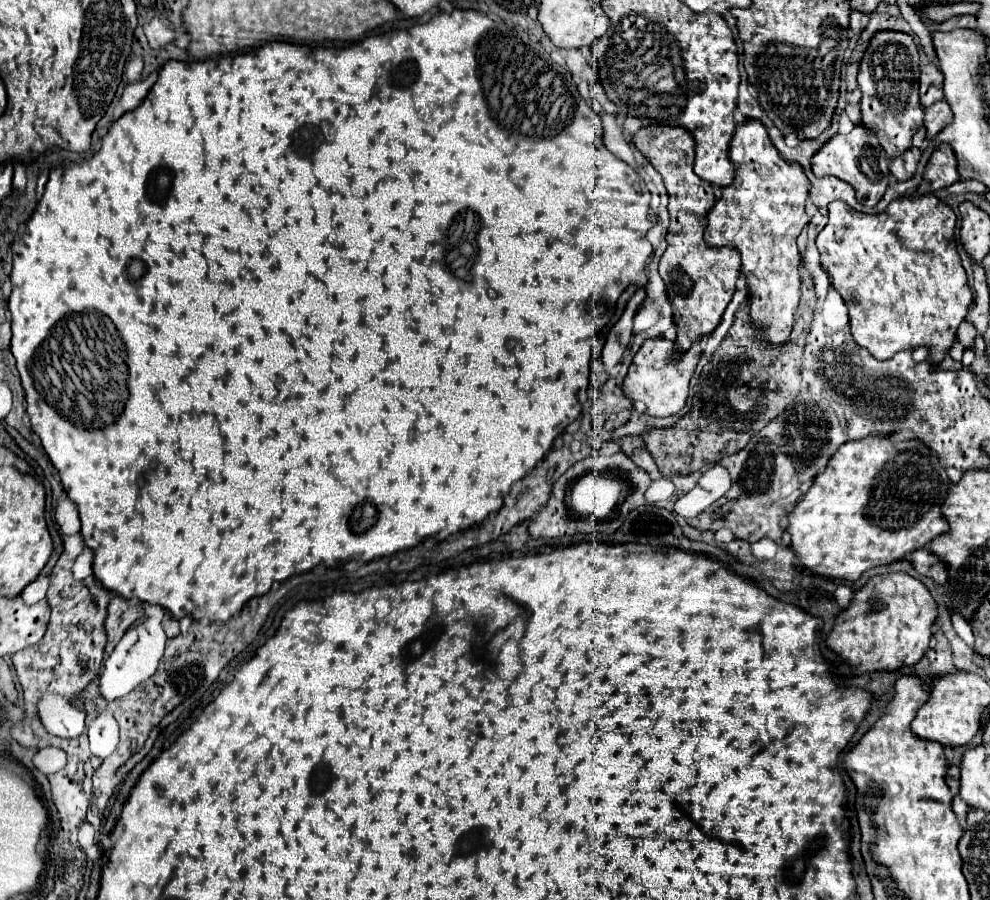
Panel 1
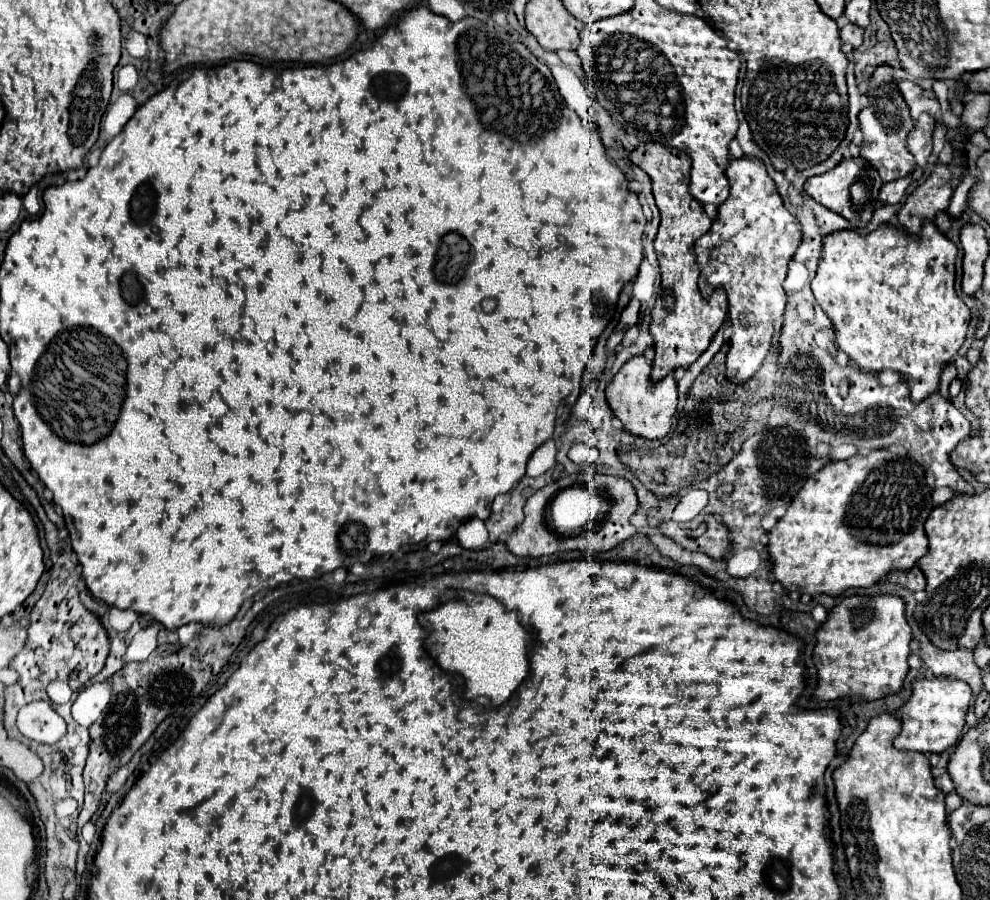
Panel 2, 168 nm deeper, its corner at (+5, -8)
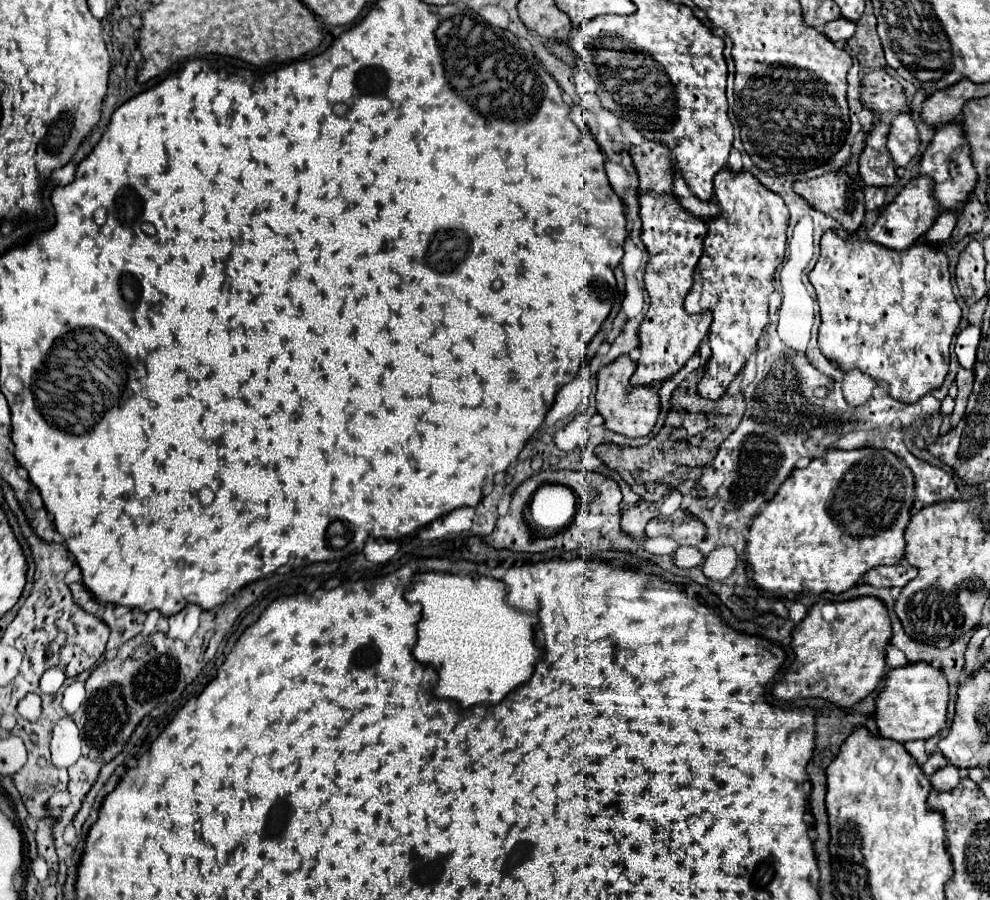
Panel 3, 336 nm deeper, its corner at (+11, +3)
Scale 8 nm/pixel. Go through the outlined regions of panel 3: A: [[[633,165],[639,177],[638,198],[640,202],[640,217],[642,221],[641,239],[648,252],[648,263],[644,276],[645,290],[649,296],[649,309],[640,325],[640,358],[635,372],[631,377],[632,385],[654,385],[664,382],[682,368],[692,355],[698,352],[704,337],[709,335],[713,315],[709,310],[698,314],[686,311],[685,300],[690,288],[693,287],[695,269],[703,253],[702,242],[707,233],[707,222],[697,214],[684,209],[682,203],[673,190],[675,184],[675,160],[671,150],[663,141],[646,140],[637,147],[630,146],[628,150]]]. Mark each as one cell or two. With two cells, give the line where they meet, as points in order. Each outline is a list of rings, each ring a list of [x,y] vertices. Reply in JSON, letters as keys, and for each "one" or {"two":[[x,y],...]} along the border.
{"A":"one"}

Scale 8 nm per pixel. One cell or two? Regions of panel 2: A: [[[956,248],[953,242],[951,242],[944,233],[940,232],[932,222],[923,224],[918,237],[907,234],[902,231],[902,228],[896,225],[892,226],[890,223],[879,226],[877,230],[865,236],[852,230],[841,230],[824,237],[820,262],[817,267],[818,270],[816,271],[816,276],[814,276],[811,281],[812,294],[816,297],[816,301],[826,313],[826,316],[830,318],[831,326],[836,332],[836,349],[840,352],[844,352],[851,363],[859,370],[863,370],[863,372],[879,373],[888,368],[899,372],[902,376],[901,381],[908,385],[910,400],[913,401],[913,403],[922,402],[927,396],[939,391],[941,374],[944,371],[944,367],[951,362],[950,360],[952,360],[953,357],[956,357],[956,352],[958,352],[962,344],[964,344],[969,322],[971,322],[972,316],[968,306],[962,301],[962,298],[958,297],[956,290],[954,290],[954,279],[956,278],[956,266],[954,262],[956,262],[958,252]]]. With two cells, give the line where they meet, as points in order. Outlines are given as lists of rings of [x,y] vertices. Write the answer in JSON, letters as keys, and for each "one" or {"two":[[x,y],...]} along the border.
{"A":"one"}

